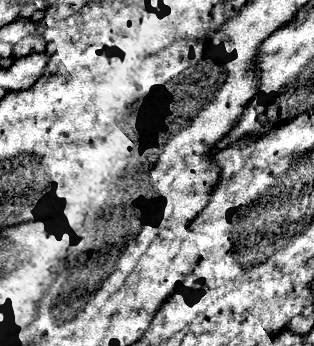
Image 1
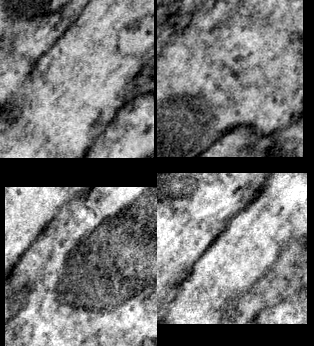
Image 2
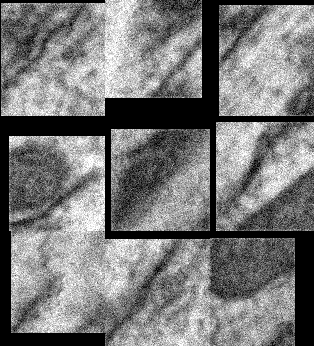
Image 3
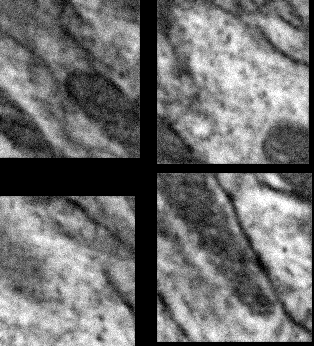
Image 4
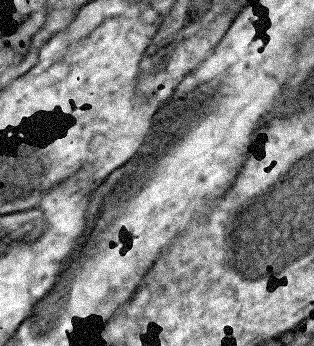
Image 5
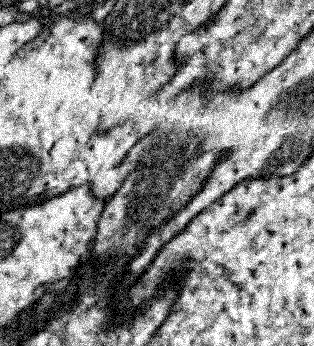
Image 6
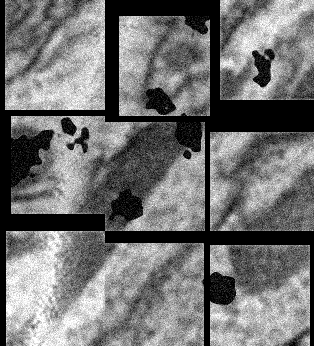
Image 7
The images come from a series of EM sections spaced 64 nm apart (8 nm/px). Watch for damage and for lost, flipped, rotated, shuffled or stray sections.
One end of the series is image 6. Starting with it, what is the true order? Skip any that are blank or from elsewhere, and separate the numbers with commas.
6, 4, 1, 7, 5, 3, 2

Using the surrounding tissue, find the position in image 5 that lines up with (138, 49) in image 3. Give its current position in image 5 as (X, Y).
(141, 94)

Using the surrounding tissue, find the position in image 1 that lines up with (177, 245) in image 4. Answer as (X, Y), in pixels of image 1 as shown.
(148, 252)

